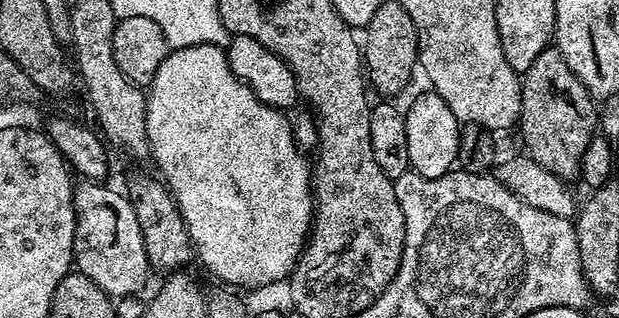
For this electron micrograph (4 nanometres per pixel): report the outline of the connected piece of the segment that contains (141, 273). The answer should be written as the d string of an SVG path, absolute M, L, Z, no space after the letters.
M79 181L75 188L75 253L74 266L89 281L93 281L105 294L112 297L138 296L147 283L149 264L145 253L145 241L141 237L141 225L137 213L126 194L103 187L102 182Z

